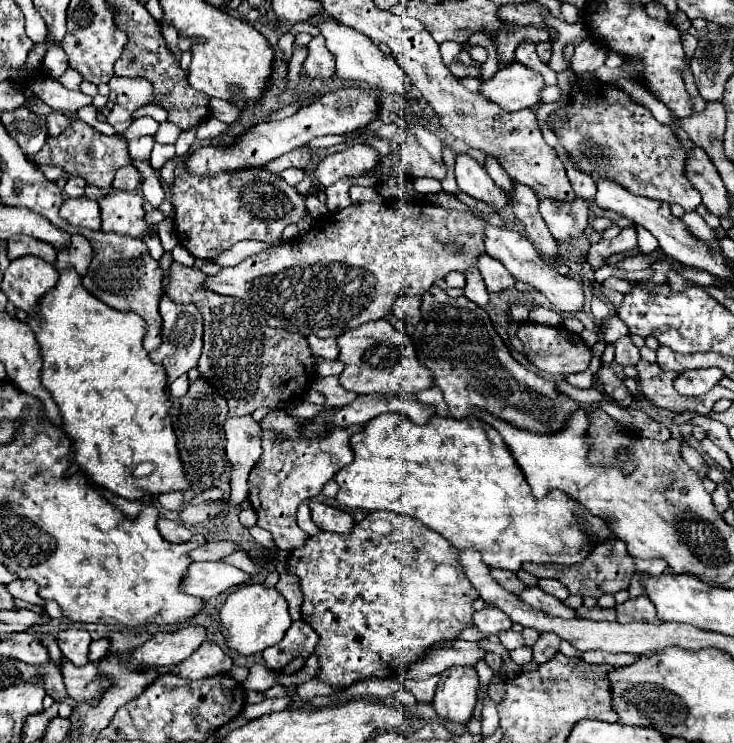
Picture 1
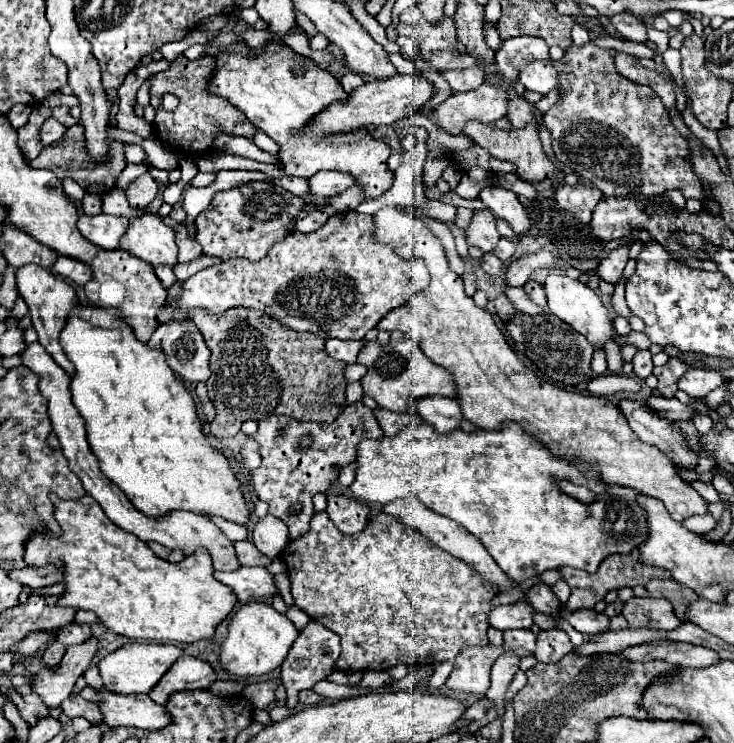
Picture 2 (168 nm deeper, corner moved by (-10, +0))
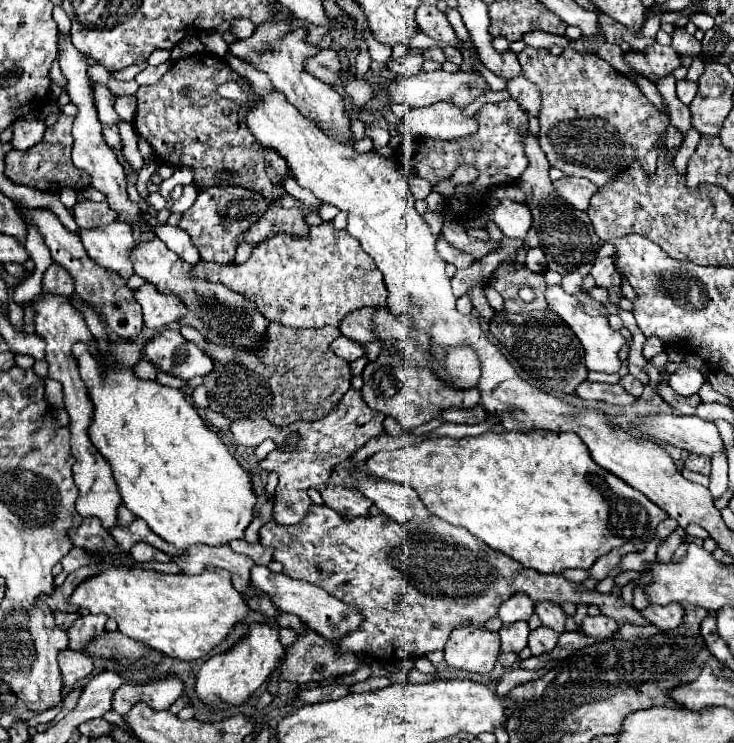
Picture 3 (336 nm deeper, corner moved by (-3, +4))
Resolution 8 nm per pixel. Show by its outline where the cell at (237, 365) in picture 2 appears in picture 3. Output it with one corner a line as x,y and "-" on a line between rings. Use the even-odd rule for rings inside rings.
273,324
271,330
267,330
267,346
259,350
257,354
243,354
239,350
231,350
225,346
215,346
207,342
205,352
211,356
215,368
213,372
203,378
203,384
207,388
209,396
209,408
223,414
229,420
239,420
239,418
265,418
273,426
287,426
297,420
315,420
323,418
323,414
331,412
343,394
351,388
351,368
347,362
341,358
335,358
331,354
329,346
335,338
339,338
341,332
339,328
333,326
321,326
321,328
287,328
283,324

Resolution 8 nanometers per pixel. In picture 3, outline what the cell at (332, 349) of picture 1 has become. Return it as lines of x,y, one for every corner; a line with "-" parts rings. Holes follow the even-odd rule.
339,336
333,344
331,344
331,350
335,356
339,356
341,360
345,362
355,362
357,358
361,358
365,354
363,346
355,346
355,342
351,342
349,338
343,338

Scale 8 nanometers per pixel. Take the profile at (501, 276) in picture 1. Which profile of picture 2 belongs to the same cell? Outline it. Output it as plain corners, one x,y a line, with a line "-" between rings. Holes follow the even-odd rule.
488,252
488,254
484,254
484,256
480,258
480,266
482,266
482,270
484,270
486,274
490,274
490,276
500,276
500,274
506,272
506,264
504,264
500,258
496,258
492,252

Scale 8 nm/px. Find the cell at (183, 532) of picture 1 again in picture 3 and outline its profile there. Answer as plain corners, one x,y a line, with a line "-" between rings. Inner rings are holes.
139,542
131,548
131,558
137,562
151,562
151,560
159,560
159,562
167,562
169,556
145,542

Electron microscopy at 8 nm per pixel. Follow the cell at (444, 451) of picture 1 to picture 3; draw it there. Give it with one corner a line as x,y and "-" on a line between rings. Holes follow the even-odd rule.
535,430
535,432
503,432
503,434
495,434
495,432
485,432
481,436
467,436
461,440
455,438
429,438
423,440
421,444
415,446
407,446
395,452
377,452
367,460
367,472
375,478
383,478
383,480
393,480
393,482
401,482
401,484
411,484
419,498
423,500
423,504
427,506
427,510
433,516
439,516
441,520
453,524
453,526
463,526
467,528
471,534
475,534
477,538
481,538
483,542
487,542
487,546
515,558
517,562
521,562
525,568
537,570
541,574
561,574
563,570
569,568
591,568
593,562
605,554
605,550
609,550
607,546
607,538
623,538
625,542
633,542
633,544
645,544
647,540
655,538
657,532
657,524
663,522
667,518
667,514
655,506
647,496
643,496
639,490
635,490
633,486
629,486
627,482
623,482
621,478
617,478
615,474
611,474
609,470
601,468
599,464
593,462
587,446
583,446
583,440
579,440
575,434
567,432
567,434
551,434
545,430

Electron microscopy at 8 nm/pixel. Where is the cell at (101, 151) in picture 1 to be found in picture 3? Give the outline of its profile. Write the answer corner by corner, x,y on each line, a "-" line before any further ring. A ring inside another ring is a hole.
61,114
53,126
45,130
45,136
39,144
35,144
31,150
11,150
5,154
5,176
15,182
23,184
41,192
49,194
59,194
63,188
73,188
73,190
85,190
89,188
89,174
75,168
71,162
71,148
73,148
73,136
71,136
71,126
73,126
73,116

